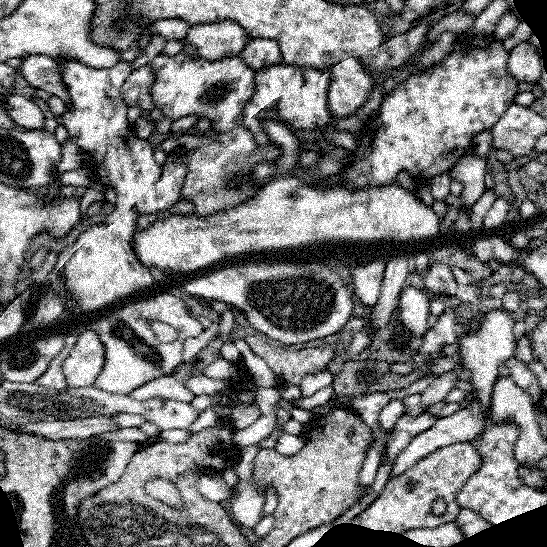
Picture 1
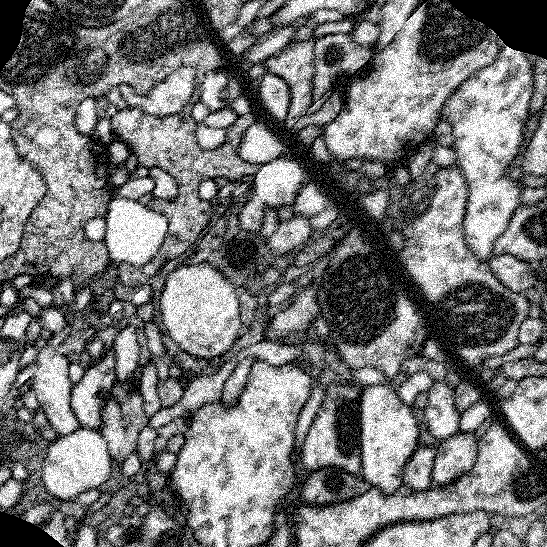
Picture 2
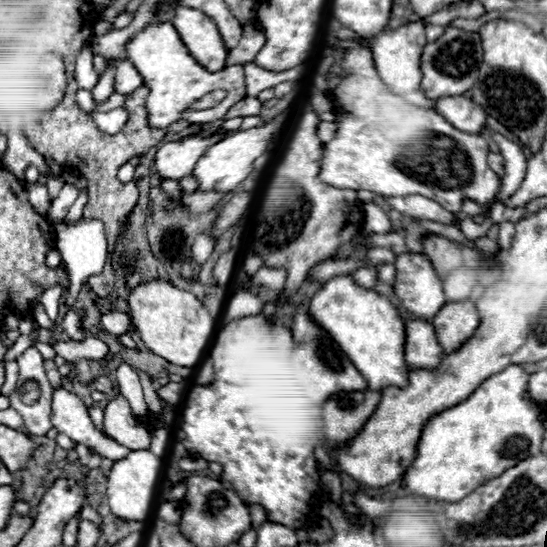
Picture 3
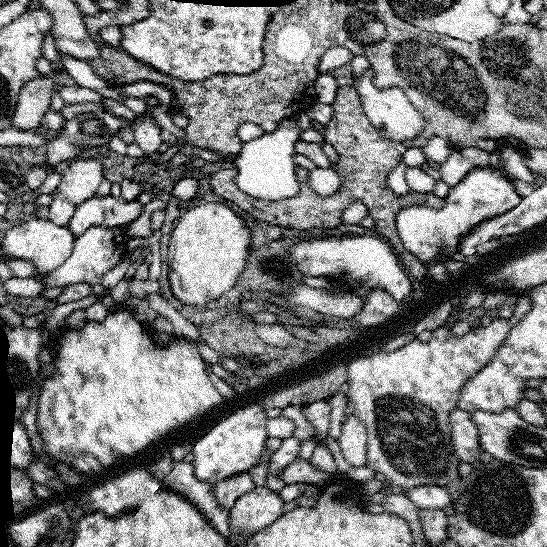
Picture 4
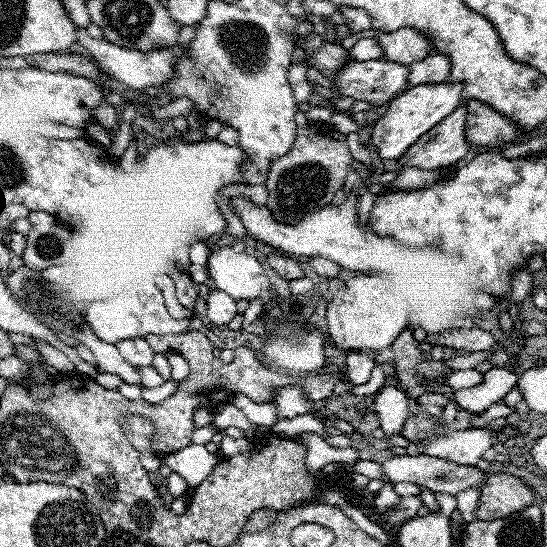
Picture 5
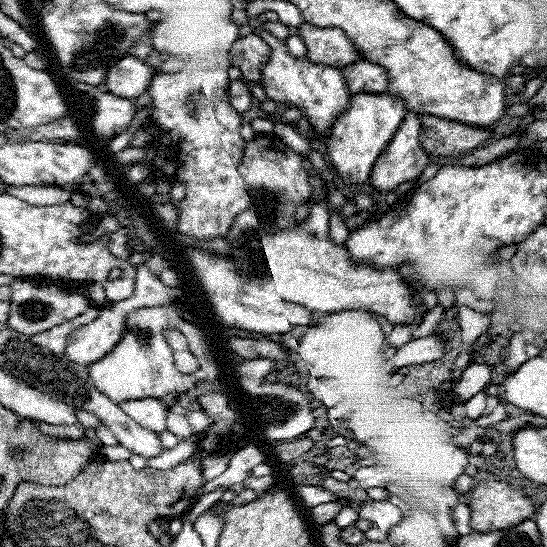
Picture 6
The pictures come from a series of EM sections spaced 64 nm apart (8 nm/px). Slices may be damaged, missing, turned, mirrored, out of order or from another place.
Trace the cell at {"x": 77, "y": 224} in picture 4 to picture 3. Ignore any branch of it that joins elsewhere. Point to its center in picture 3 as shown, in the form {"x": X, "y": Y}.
{"x": 120, "y": 426}

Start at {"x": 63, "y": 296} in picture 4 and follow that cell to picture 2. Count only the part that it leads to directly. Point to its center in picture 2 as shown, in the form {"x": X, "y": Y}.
{"x": 145, "y": 444}

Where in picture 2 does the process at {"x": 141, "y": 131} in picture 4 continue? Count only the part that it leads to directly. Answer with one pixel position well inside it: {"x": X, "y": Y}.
{"x": 51, "y": 319}

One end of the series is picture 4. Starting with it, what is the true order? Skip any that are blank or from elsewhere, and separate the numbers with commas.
4, 2, 3, 5, 6, 1

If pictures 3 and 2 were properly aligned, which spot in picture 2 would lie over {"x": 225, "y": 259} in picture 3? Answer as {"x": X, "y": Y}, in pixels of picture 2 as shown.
{"x": 279, "y": 290}

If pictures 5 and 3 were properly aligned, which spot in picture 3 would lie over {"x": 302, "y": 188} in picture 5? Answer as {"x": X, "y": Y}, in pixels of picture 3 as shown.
{"x": 273, "y": 208}

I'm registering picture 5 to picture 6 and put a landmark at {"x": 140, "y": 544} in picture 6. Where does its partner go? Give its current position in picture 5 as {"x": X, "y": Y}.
{"x": 126, "y": 476}

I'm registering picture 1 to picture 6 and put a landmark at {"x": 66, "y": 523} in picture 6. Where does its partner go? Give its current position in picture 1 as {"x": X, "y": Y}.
{"x": 127, "y": 515}

